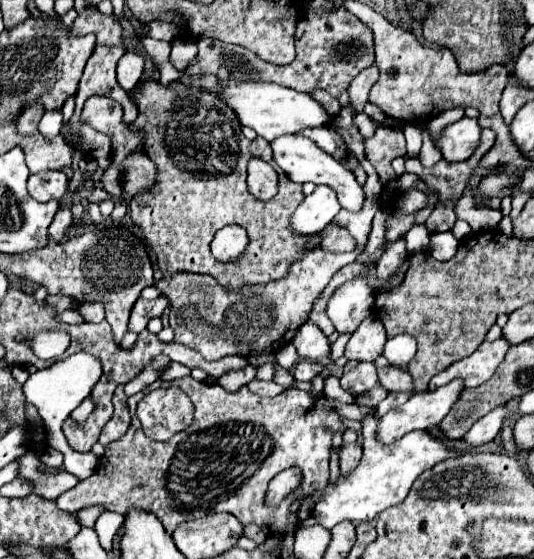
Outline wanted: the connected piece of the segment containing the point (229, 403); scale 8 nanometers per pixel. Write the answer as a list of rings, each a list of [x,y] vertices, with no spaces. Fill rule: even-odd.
[[[190,375],[173,382],[157,380],[139,394],[128,398],[131,425],[127,434],[121,440],[109,444],[109,448],[101,458],[99,470],[87,480],[79,482],[75,488],[65,490],[57,498],[57,506],[67,512],[77,512],[93,504],[103,504],[107,510],[119,512],[123,516],[127,516],[131,508],[147,510],[161,520],[167,534],[173,534],[177,524],[199,518],[207,512],[231,512],[239,518],[241,524],[257,524],[267,536],[273,536],[273,530],[279,530],[285,534],[289,526],[289,506],[293,498],[287,498],[279,508],[269,508],[265,506],[265,490],[269,480],[289,466],[299,466],[303,472],[303,482],[297,492],[299,504],[305,498],[309,498],[309,494],[315,494],[317,490],[325,490],[325,486],[329,484],[331,440],[337,432],[347,430],[343,426],[343,416],[329,406],[329,400],[331,398],[323,394],[321,398],[313,398],[313,394],[305,390],[285,390],[275,398],[259,398],[251,394],[247,386],[239,388],[237,392],[227,392],[217,384],[211,386],[207,382],[197,382]],[[170,386],[183,388],[185,394],[189,394],[189,398],[195,400],[195,422],[185,432],[175,434],[171,440],[155,442],[147,438],[141,430],[136,414],[137,403],[152,390]]]

